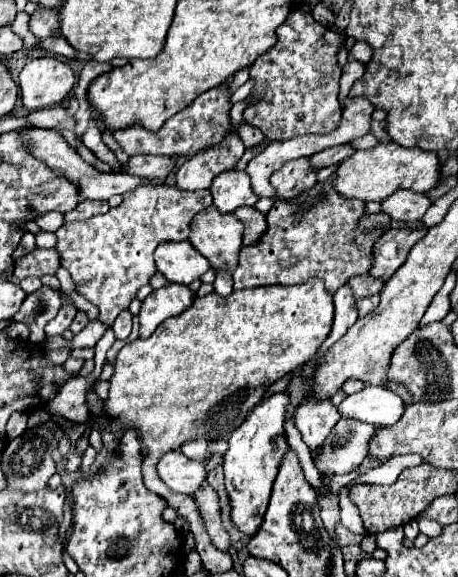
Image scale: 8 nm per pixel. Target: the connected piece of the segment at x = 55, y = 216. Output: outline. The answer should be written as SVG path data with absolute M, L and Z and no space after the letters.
M47 213L47 215L37 215L35 223L43 231L57 231L63 225L63 215L61 213Z

